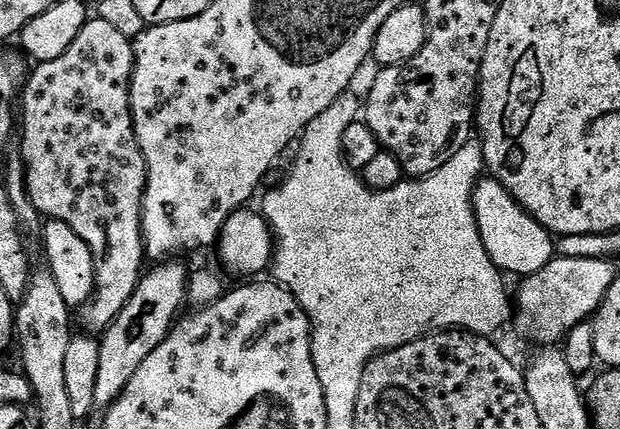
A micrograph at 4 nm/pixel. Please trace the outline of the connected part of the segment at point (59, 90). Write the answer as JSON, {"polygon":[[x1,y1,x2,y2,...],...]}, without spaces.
{"polygon":[[89,19,82,27,82,31,78,31,78,39,74,39,74,43,70,43,70,47,66,47,66,51,62,55,58,55,58,59,41,61,35,66,36,70,33,73,31,70,27,74,22,90,24,130,20,133,18,156,24,162,25,183,30,195,30,203,34,203,41,218,66,223,66,227,70,227,70,231,74,231,74,235,78,235,78,239,82,239,82,243,86,243,86,247,90,247,90,255,96,272,96,291,94,300,83,306,78,317,79,324,80,321,84,324,83,332,88,335,96,335,108,329,110,323,114,323,114,319,118,319,118,315,122,315,122,307,126,307,126,303,130,303,130,295,134,295,142,276,142,270,146,265,144,232,142,231,142,203,144,202,144,192,148,186,148,172,146,171,146,159,142,155,142,151,138,147,138,139,134,135,132,108,130,107,130,83,134,71,132,42,133,38,120,34,110,23,99,19]]}

